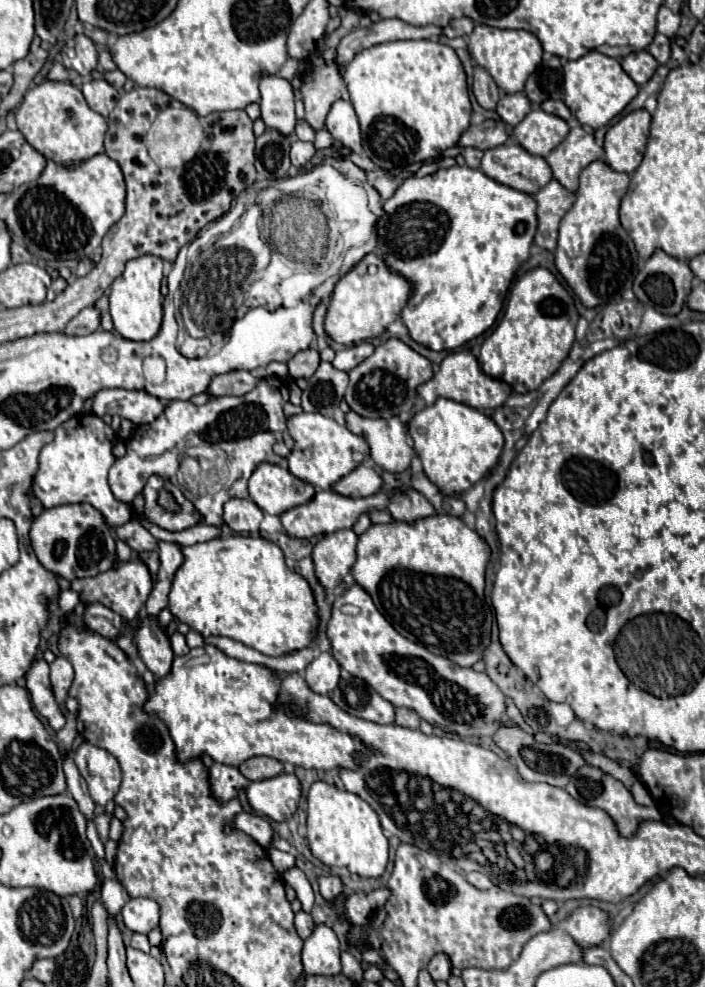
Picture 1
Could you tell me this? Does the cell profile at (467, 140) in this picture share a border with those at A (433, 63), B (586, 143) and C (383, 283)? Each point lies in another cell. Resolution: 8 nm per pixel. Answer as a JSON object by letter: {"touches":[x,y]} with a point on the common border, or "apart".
{"A":{"touches":[462,132]},"B":"apart","C":"apart"}

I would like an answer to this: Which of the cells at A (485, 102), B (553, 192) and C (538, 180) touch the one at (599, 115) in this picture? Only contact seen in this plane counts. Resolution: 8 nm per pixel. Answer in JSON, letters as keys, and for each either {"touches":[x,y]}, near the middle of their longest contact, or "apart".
{"A":"apart","B":"apart","C":"apart"}

